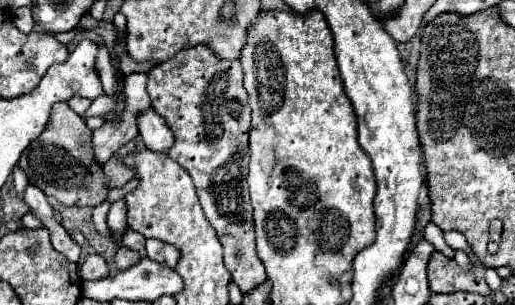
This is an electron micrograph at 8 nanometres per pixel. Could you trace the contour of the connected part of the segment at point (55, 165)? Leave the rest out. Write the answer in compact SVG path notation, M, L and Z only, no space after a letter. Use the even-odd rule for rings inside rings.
M56 103L52 107L52 117L44 133L28 145L18 167L28 175L30 185L42 189L46 197L56 197L56 201L66 207L96 207L108 197L106 173L94 159L92 131L66 103Z

